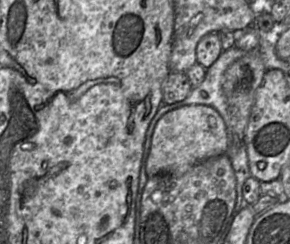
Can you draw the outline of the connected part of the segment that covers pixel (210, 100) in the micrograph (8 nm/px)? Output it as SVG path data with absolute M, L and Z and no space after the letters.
M231 47L229 49L223 50L217 60L206 69L205 78L202 83L192 88L190 94L184 100L172 104L162 104L151 120L146 131L145 137L148 137L149 140L149 152L152 134L158 120L167 112L186 105L203 104L209 105L217 110L225 122L229 138L233 127L228 111L227 99L222 88L222 78L227 67L231 63L241 58L251 50L253 49L245 50L237 47Z

